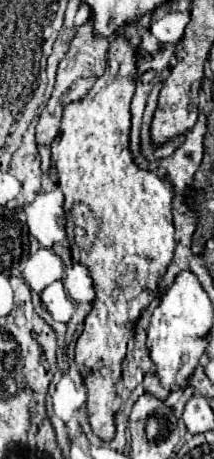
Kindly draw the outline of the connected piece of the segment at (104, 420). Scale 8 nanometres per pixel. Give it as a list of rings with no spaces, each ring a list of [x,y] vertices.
[[[119,35],[107,53],[107,69],[103,77],[91,87],[91,91],[81,99],[65,107],[61,131],[51,143],[51,161],[57,169],[57,183],[65,195],[65,213],[67,213],[67,235],[73,235],[71,253],[73,261],[81,263],[89,269],[95,301],[91,313],[85,317],[83,333],[75,345],[75,363],[87,387],[87,413],[89,425],[93,433],[109,443],[115,437],[115,415],[111,411],[115,399],[115,385],[121,377],[121,363],[125,359],[127,343],[133,335],[133,327],[145,307],[157,297],[159,279],[165,275],[173,251],[173,215],[171,215],[171,199],[173,187],[167,177],[159,179],[157,173],[141,171],[131,157],[129,151],[129,129],[131,129],[131,113],[129,103],[135,93],[137,79],[137,49],[129,45],[129,41]]]

